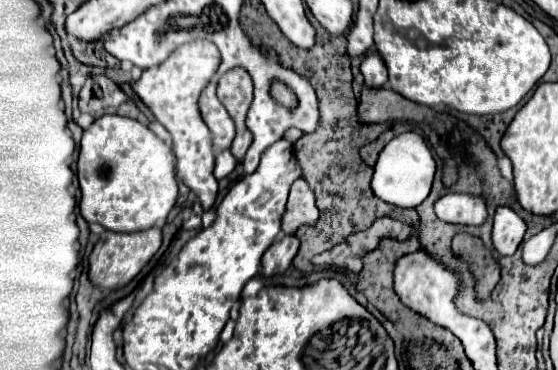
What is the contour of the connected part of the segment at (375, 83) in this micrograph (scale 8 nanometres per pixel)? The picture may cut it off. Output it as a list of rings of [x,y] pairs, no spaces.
[[[374,52],[374,54],[366,54],[364,60],[362,60],[360,70],[362,70],[362,74],[364,74],[364,82],[366,82],[366,86],[370,86],[370,88],[382,88],[382,86],[386,86],[386,82],[388,82],[388,74],[386,74],[384,60],[380,58],[378,52]]]

